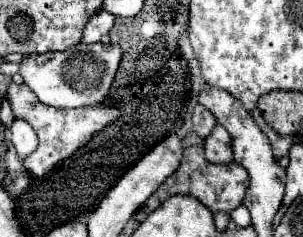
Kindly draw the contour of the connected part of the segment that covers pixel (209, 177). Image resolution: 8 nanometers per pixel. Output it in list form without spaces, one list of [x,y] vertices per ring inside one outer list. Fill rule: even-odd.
[[[190,146],[188,148],[188,162],[180,164],[178,172],[174,172],[168,178],[168,182],[160,188],[160,194],[150,196],[148,202],[144,204],[144,208],[148,208],[148,212],[152,212],[166,198],[170,198],[174,194],[188,194],[188,196],[198,198],[212,212],[232,212],[244,200],[246,182],[248,182],[248,172],[244,168],[240,168],[240,164],[236,164],[236,162],[230,162],[230,164],[212,164],[212,162],[206,160],[202,146]]]

